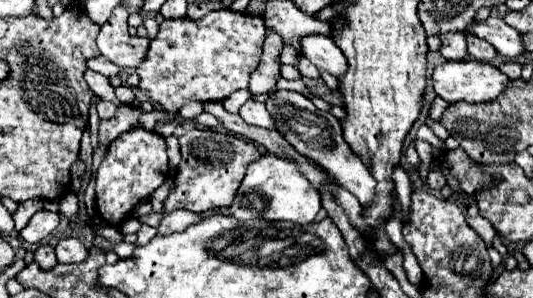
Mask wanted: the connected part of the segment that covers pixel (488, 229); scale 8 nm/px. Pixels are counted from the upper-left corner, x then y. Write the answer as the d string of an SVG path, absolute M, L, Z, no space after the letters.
M465 213L465 221L467 221L467 225L469 225L477 235L483 237L483 241L487 243L487 246L492 246L493 238L495 237L495 229L491 227L491 223L487 223L481 215L471 217L471 215L467 215L467 213Z

